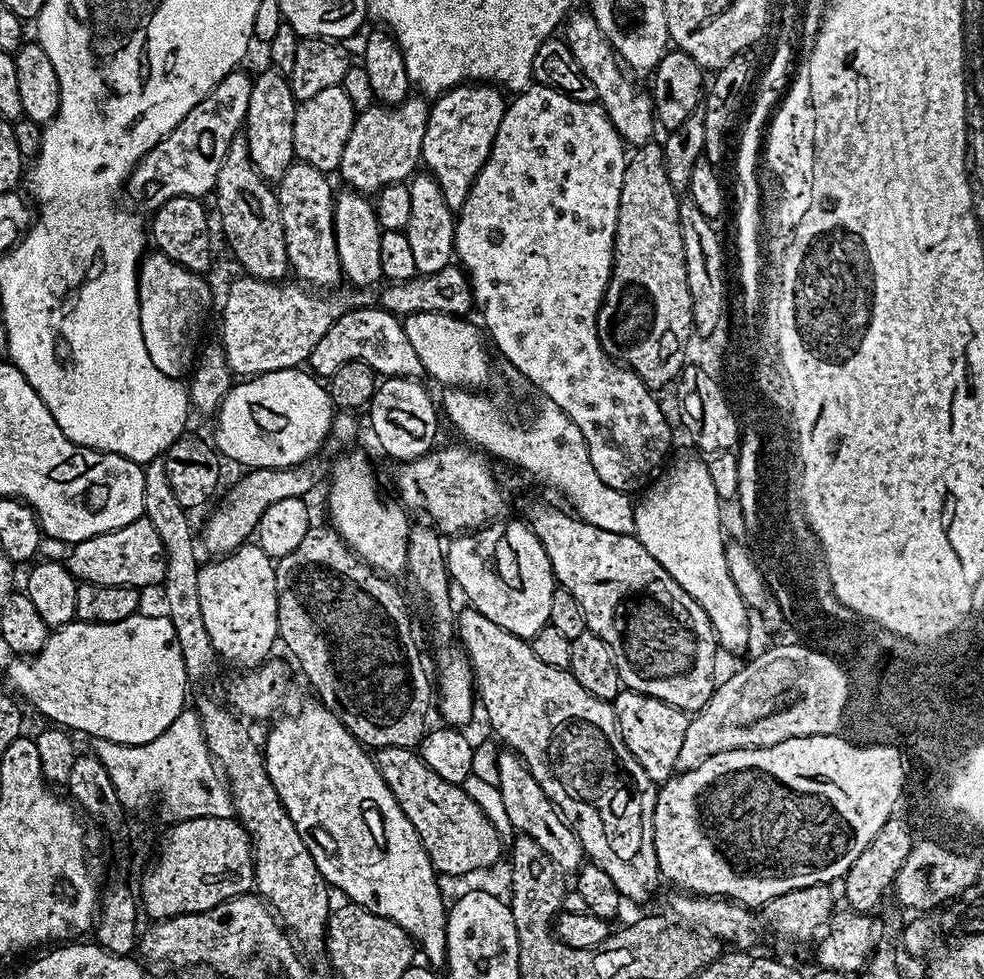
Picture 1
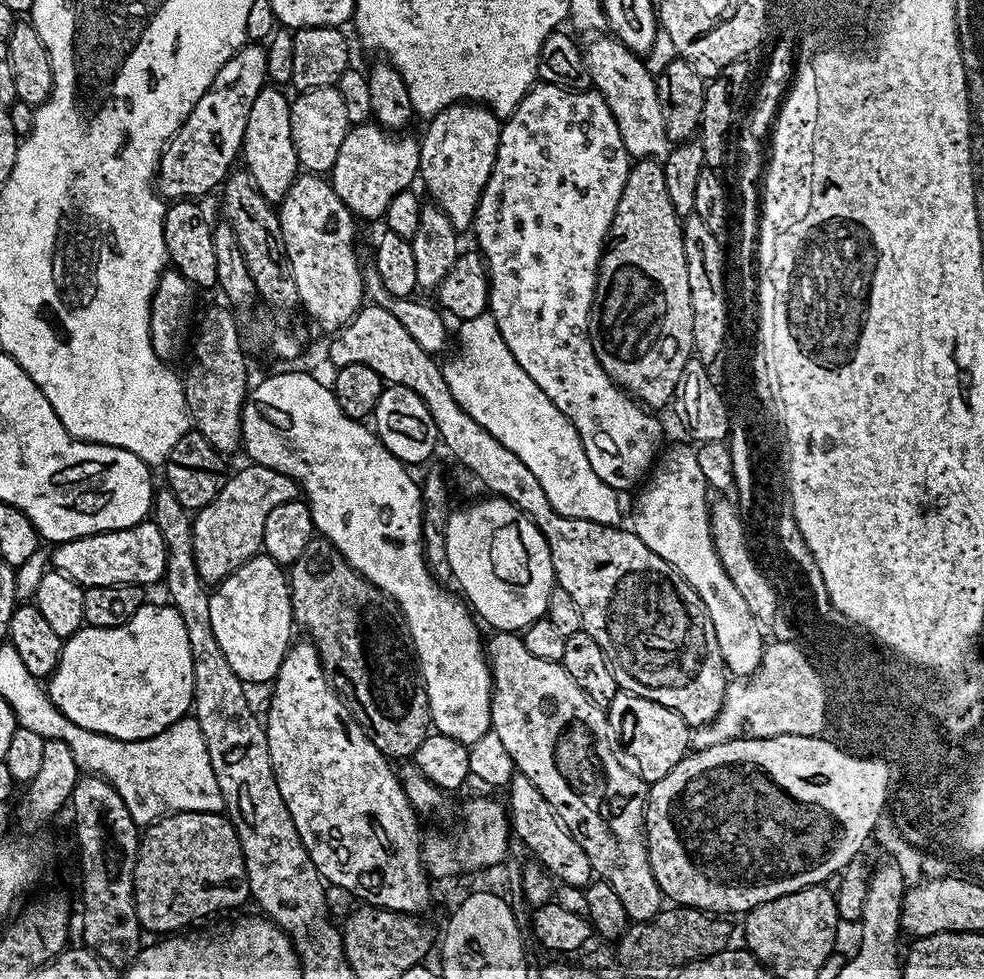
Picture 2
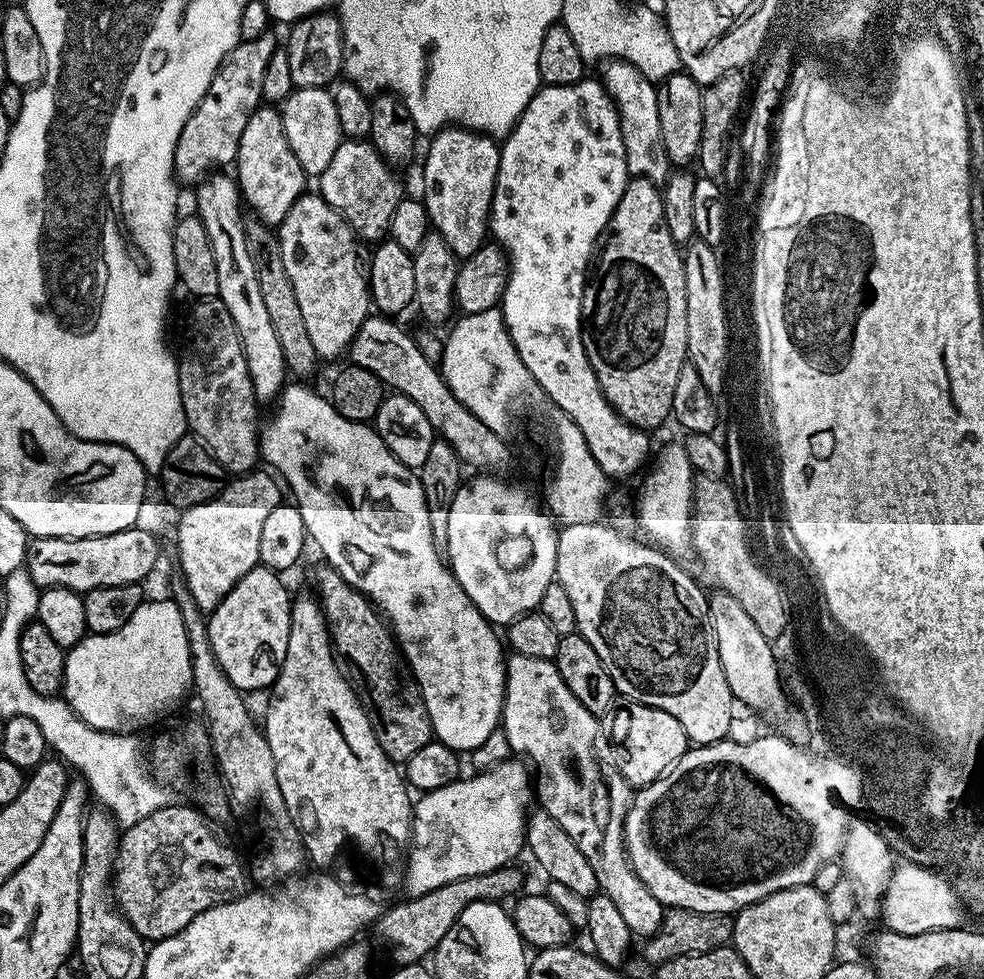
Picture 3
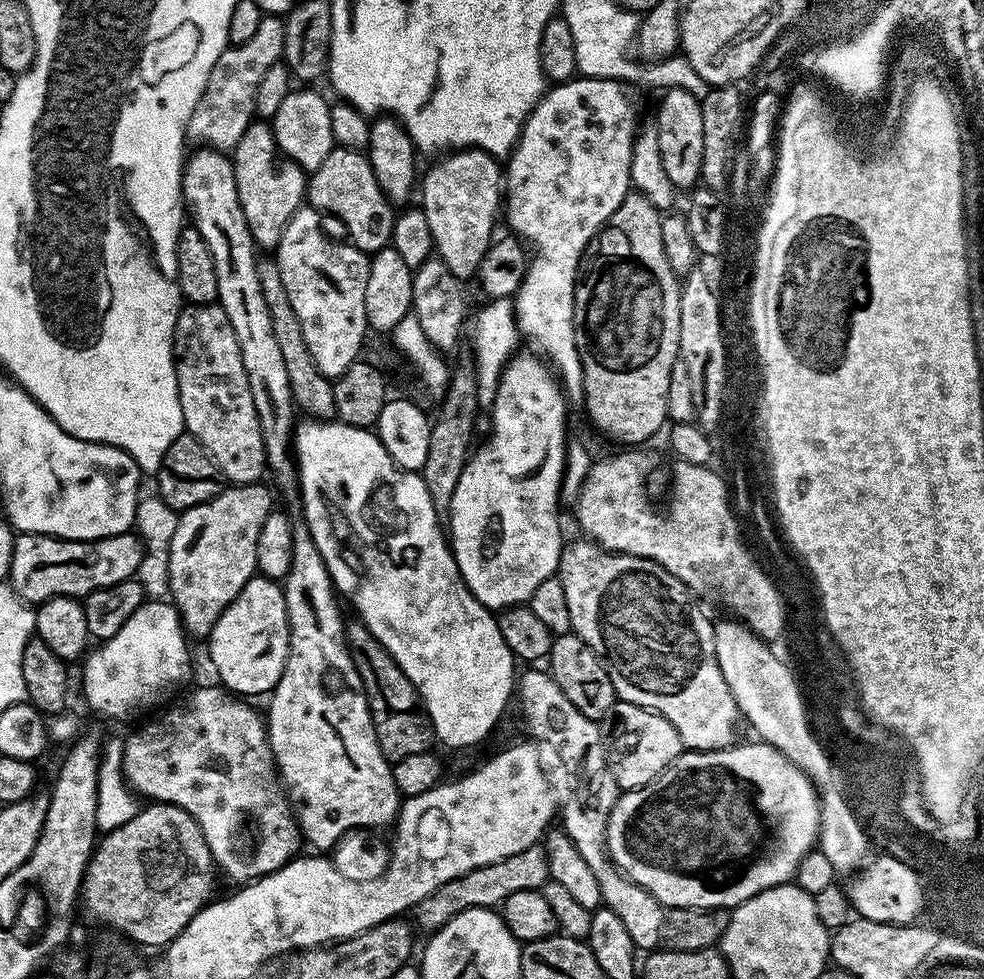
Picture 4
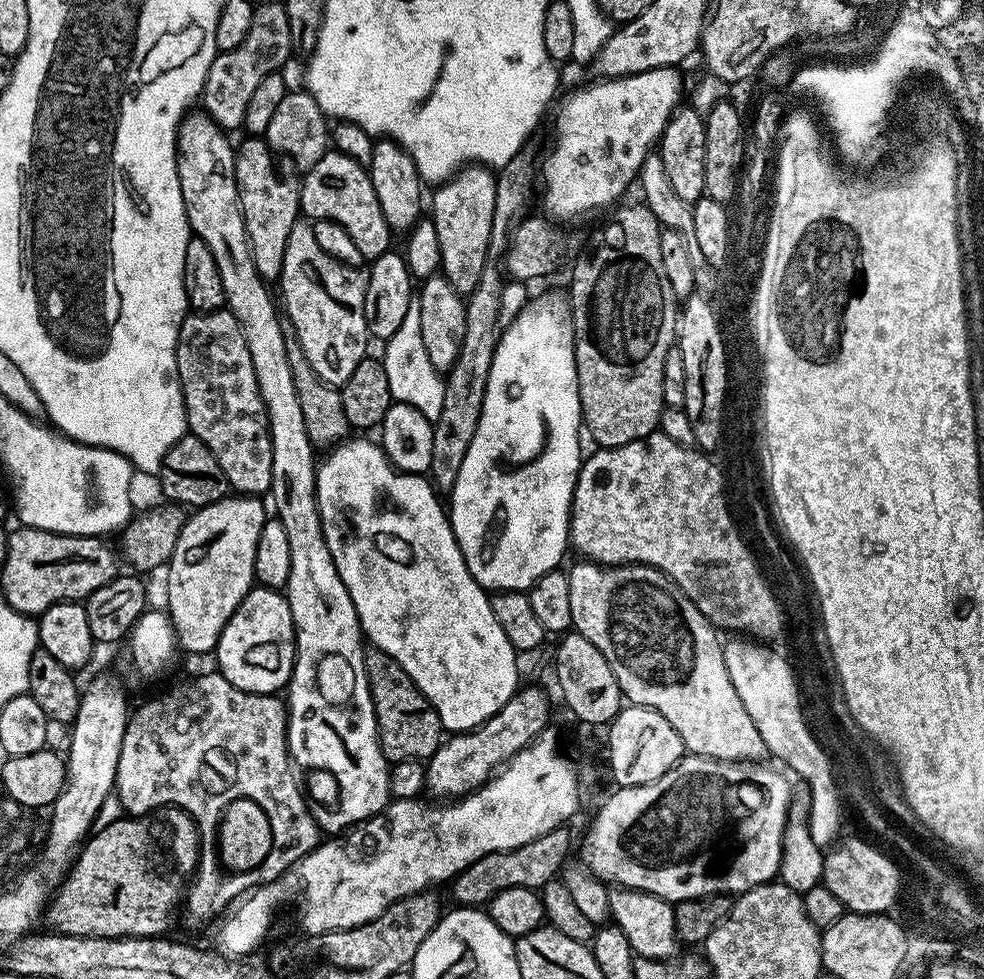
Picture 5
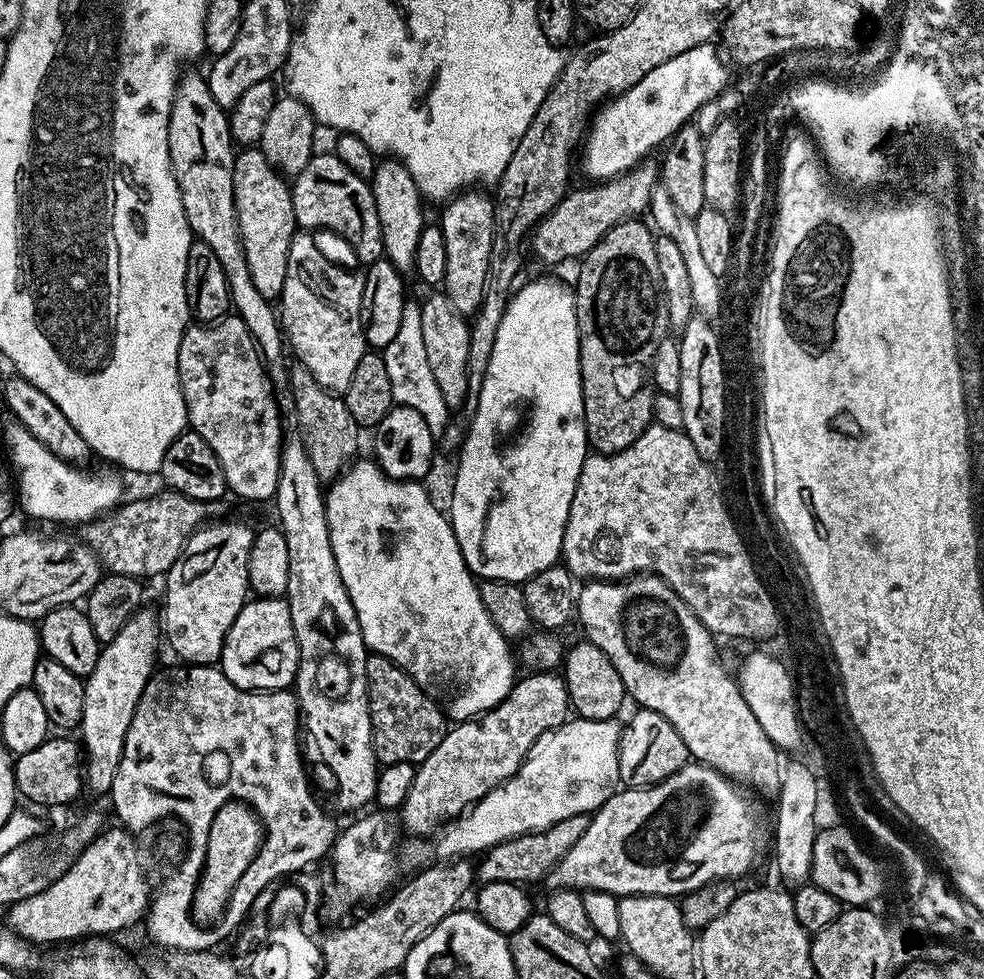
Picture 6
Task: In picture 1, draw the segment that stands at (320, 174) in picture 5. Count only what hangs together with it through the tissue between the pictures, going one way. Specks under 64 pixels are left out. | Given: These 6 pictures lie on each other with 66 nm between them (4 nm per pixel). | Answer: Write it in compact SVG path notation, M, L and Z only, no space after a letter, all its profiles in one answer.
M412 94L398 105L373 106L359 113L352 124L350 138L346 138L338 169L338 176L348 183L345 185L353 192L379 194L391 184L405 183L421 163L422 138L426 134L429 107L427 99Z

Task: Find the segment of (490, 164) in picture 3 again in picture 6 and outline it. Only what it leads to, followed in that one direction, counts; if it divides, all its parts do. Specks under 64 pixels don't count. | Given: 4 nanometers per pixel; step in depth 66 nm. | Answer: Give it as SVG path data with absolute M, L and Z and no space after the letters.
M468 190L457 195L443 205L444 213L438 217L442 238L446 238L446 278L442 288L457 310L465 314L475 313L484 303L484 288L494 257L492 243L498 234L493 197L480 192L483 191Z

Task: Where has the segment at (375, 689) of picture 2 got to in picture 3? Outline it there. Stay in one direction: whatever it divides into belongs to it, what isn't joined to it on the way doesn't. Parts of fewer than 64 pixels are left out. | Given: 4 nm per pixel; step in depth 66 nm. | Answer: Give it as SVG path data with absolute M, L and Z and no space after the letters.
M321 566L317 570L316 592L320 609L324 611L324 621L328 624L328 637L332 639L333 649L342 661L348 679L358 682L360 702L364 705L364 712L368 715L370 726L378 738L378 746L382 746L382 750L392 760L397 762L408 760L410 754L422 750L422 746L429 744L434 737L426 702L422 698L416 681L412 679L412 670L408 667L397 645L396 637L392 635L392 629L388 627L376 605L367 596L354 590L354 586L350 586L342 578L342 574L338 574L332 568Z

